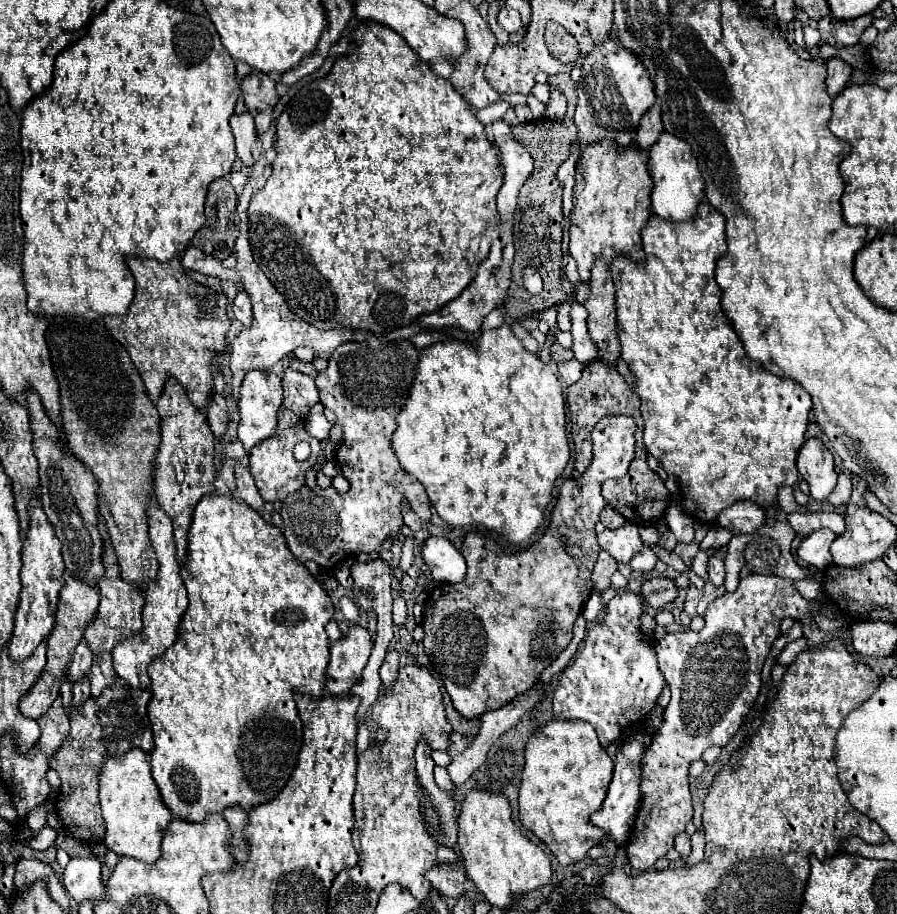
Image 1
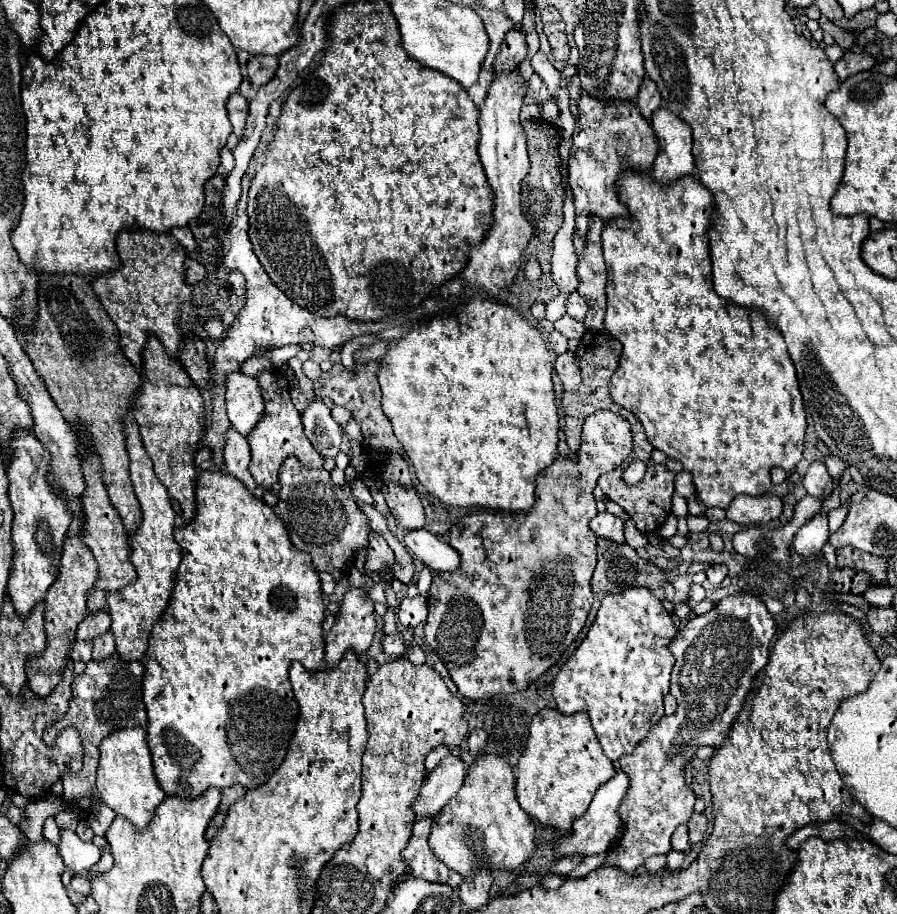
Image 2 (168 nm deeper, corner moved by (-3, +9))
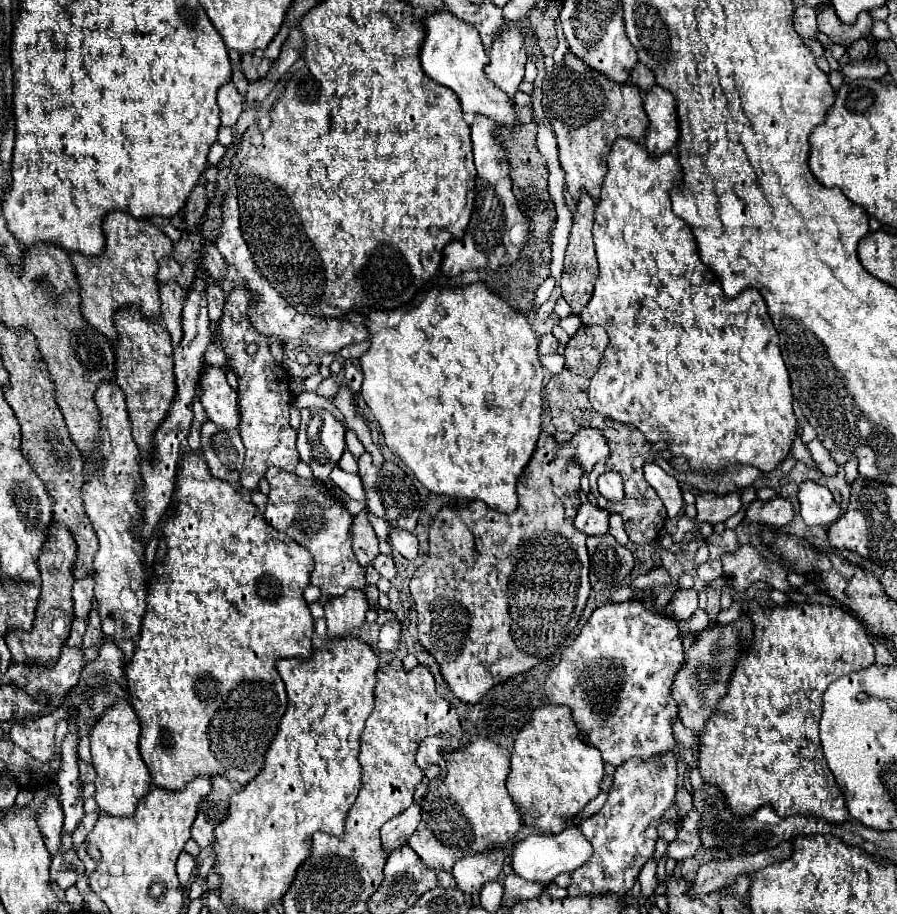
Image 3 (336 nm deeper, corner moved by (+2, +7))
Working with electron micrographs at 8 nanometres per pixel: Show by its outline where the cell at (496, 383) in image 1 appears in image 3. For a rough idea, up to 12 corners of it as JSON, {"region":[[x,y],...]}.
{"region":[[485,283],[367,313],[361,395],[435,495],[519,507],[543,365]]}

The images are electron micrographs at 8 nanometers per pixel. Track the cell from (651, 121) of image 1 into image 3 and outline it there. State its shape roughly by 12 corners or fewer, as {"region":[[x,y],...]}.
{"region":[[637,63],[631,71],[631,83],[645,95],[655,87],[655,77]]}

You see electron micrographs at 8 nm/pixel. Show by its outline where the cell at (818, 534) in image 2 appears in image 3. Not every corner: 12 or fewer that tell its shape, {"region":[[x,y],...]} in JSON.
{"region":[[815,481],[799,485],[807,525],[831,525],[839,505]]}

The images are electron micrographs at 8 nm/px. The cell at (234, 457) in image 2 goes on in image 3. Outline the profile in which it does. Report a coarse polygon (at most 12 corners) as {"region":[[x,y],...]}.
{"region":[[211,421],[201,451],[215,477],[235,485],[245,463],[237,429]]}

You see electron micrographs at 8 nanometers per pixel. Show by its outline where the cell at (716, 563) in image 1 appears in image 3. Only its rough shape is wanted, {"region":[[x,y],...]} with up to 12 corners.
{"region":[[707,561],[697,577],[711,583],[723,575],[721,561]]}

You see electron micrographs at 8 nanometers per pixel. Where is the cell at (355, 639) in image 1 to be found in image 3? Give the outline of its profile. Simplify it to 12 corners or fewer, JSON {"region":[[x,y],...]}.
{"region":[[361,589],[325,603],[327,635],[347,637],[365,625]]}

